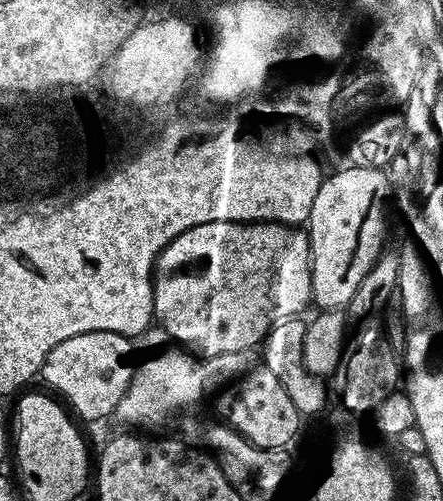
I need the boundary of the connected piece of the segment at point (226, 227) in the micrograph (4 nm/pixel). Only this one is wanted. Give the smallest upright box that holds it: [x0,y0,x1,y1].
[153,221,312,358]

